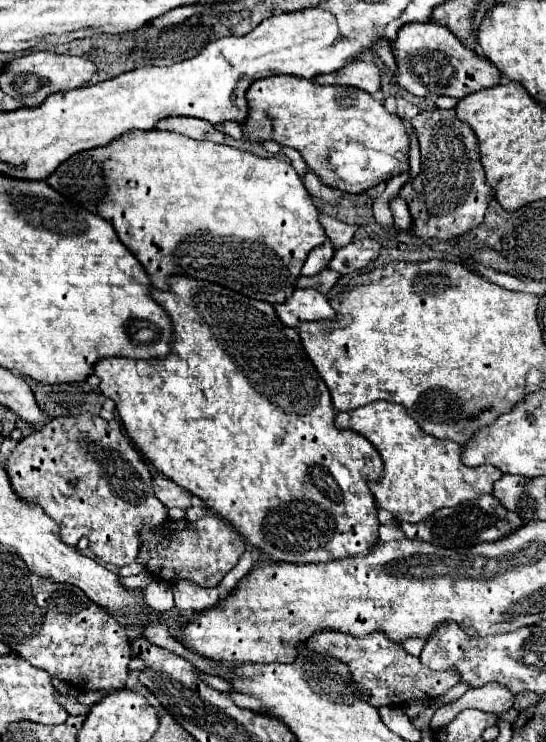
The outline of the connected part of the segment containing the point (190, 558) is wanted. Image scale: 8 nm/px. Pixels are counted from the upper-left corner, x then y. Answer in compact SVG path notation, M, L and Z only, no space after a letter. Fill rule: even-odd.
M209 514L197 522L167 520L157 532L145 532L137 562L141 562L153 576L161 576L167 582L187 578L199 586L217 586L219 580L237 564L245 548L247 544L243 536L231 524Z

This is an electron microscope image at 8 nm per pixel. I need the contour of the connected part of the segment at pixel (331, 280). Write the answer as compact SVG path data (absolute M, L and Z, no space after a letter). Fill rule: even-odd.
M327 268L325 272L321 272L321 276L311 276L309 280L305 280L305 276L301 276L301 280L297 282L297 288L315 288L319 290L321 294L329 294L329 290L337 284L337 280L341 278L339 272Z

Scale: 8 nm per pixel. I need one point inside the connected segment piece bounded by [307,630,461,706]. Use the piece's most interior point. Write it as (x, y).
(380, 666)

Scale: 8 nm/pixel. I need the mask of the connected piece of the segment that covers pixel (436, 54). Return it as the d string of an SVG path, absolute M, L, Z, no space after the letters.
M435 22L429 24L409 24L409 28L401 28L401 36L393 42L393 50L397 56L397 68L399 68L399 84L409 90L415 96L441 96L451 94L455 98L463 98L471 92L479 92L481 88L493 88L501 82L501 72L491 64L487 58L477 56L471 48L461 44L461 40L445 26L439 26Z

